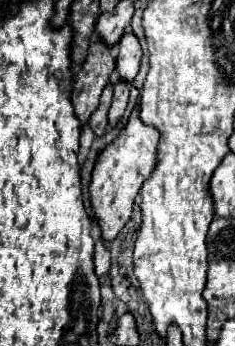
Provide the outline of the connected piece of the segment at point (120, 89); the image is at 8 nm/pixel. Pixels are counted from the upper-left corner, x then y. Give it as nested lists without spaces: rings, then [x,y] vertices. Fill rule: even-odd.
[[[122,81],[114,83],[114,99],[112,99],[112,107],[108,111],[110,127],[116,127],[120,117],[124,115],[126,105],[128,105],[128,93],[130,93],[130,87],[126,83],[122,83]]]

